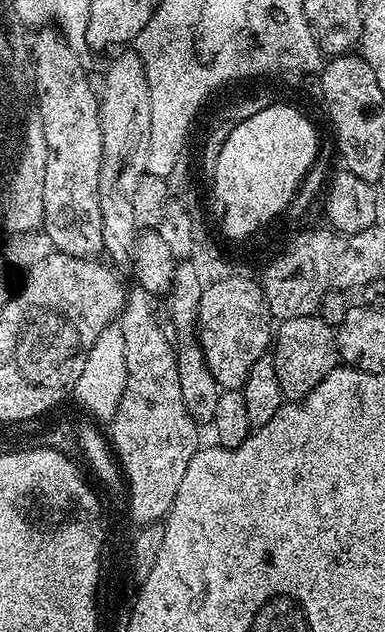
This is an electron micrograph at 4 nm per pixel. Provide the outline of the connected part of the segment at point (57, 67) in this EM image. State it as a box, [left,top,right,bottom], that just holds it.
[30,31,104,258]

